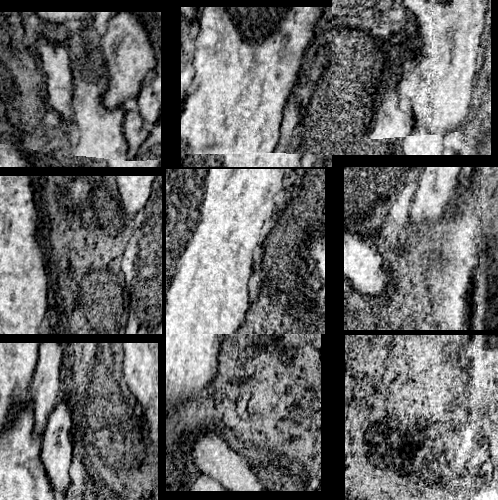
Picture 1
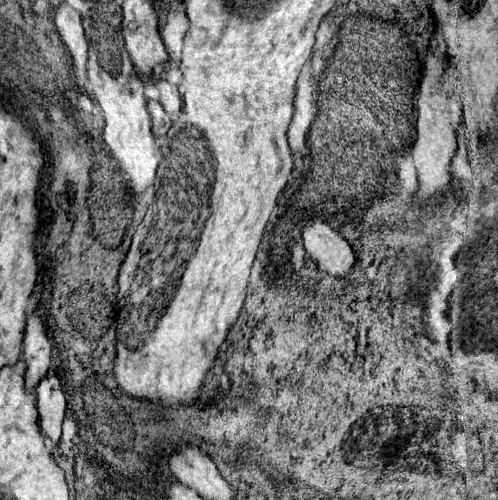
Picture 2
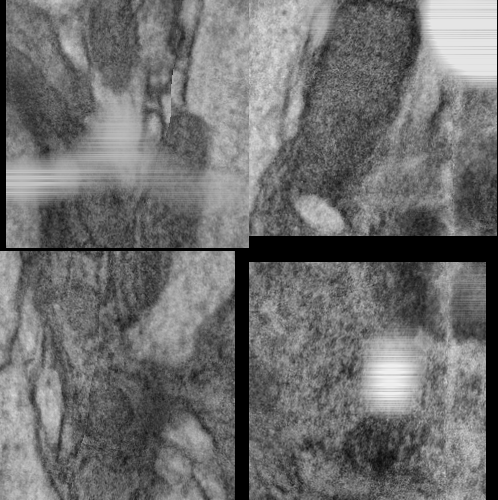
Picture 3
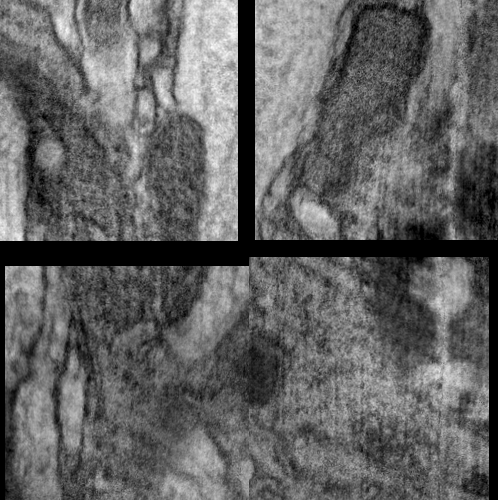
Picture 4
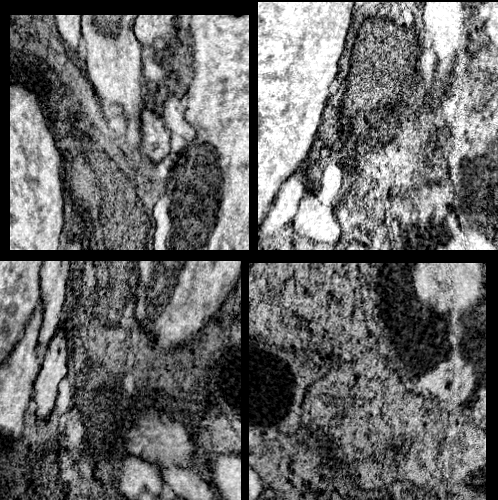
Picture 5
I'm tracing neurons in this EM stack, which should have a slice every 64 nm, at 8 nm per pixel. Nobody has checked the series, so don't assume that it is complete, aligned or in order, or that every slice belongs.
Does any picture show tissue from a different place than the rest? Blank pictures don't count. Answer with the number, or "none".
none

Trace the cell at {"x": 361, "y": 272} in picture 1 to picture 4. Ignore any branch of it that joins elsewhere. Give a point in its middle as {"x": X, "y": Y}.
{"x": 309, "y": 210}

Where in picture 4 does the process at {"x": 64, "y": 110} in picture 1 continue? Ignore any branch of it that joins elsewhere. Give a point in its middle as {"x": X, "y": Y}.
{"x": 64, "y": 17}

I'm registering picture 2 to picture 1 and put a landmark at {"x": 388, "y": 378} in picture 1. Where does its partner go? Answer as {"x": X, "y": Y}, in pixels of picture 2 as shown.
{"x": 364, "y": 375}

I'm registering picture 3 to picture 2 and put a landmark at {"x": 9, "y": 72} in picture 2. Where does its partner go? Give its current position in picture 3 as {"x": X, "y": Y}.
{"x": 12, "y": 95}

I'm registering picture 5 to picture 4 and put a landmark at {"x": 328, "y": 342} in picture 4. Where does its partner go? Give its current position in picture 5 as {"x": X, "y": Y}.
{"x": 337, "y": 357}

